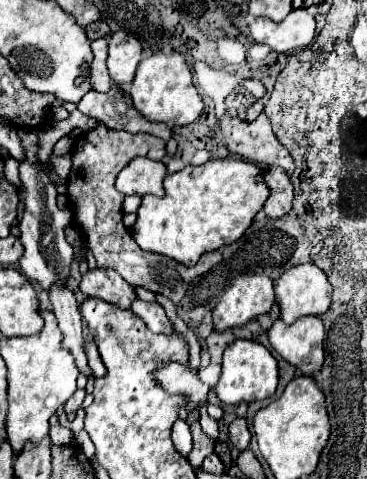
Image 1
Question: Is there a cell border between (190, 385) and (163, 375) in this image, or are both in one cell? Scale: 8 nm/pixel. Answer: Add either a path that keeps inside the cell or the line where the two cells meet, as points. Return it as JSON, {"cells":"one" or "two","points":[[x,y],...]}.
{"cells":"one","points":[[177,383]]}

